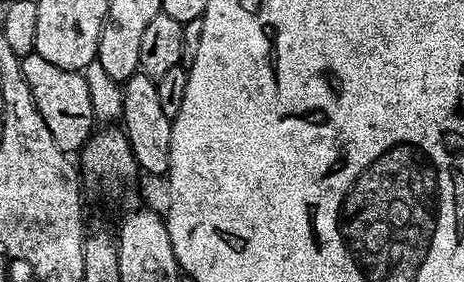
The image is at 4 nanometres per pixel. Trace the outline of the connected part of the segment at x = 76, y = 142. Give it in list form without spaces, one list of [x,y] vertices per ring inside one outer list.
[[[31,54],[22,57],[24,78],[28,78],[28,86],[32,90],[32,98],[36,102],[36,110],[40,110],[40,118],[52,130],[52,138],[56,138],[56,146],[67,154],[77,153],[86,145],[95,131],[94,96],[90,93],[90,84],[81,71],[72,68],[52,66],[48,58]]]

